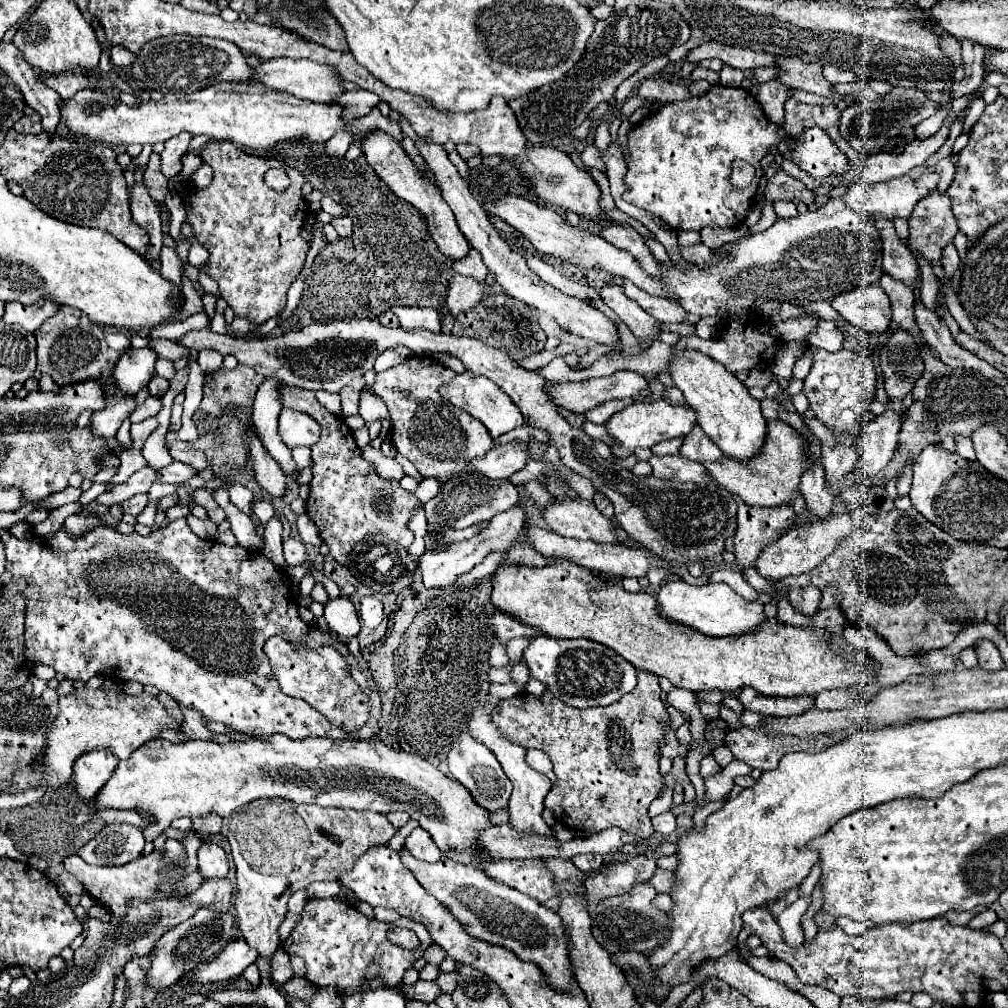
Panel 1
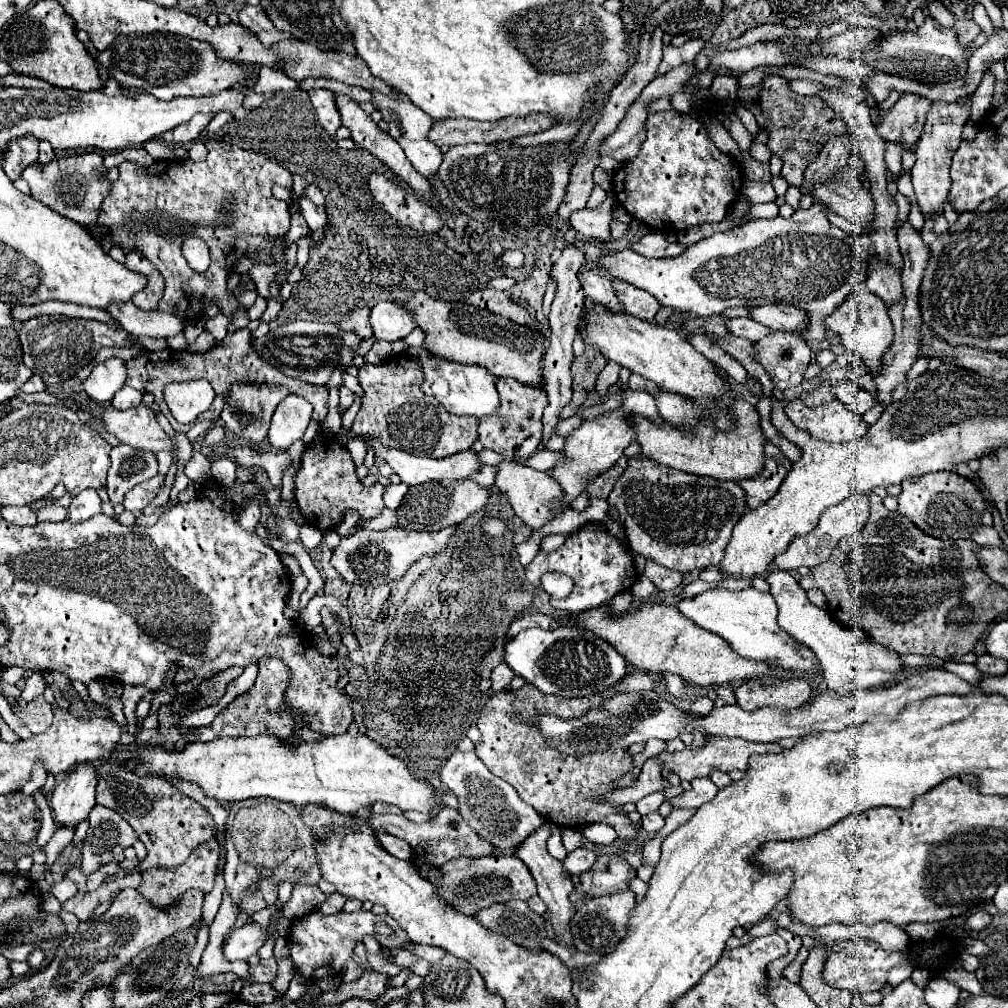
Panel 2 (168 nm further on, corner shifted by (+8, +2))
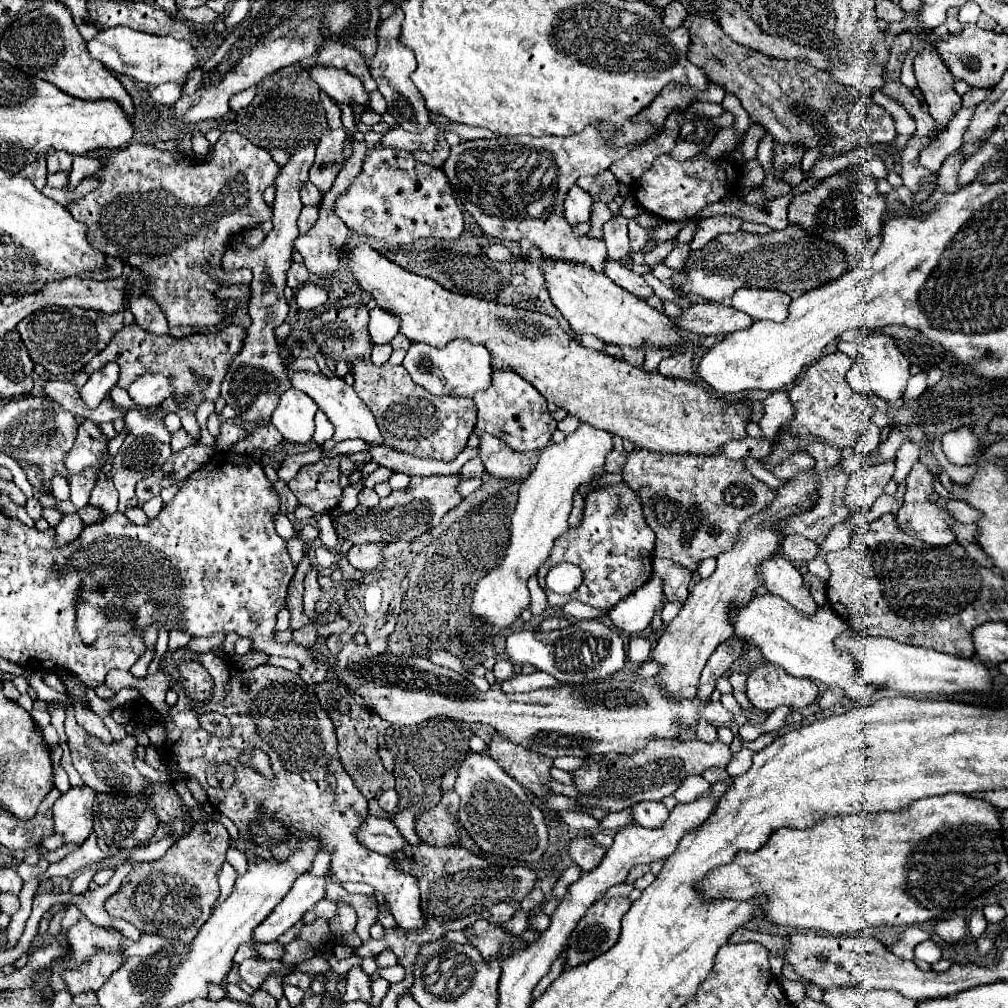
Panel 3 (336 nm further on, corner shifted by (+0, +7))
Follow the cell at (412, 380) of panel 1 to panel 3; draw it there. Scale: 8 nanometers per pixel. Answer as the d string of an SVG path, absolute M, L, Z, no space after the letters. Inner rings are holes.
M359 358L353 362L353 372L355 392L375 414L385 442L395 450L419 458L437 458L449 462L455 460L457 454L467 446L467 438L477 420L473 400L427 394L427 390L415 386L403 366L391 366L391 362L375 366L371 360Z

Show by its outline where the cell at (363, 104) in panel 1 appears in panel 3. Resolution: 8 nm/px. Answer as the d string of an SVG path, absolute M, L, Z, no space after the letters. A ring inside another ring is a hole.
M321 92L321 104L325 108L325 118L329 128L341 128L341 110L335 100L331 100L325 92Z

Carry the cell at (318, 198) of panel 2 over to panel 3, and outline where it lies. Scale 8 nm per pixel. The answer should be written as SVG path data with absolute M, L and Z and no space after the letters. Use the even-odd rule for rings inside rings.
M327 130L321 136L321 142L317 146L317 156L315 162L309 170L309 180L325 194L331 190L331 184L335 176L339 174L343 166L343 144L345 144L345 130Z

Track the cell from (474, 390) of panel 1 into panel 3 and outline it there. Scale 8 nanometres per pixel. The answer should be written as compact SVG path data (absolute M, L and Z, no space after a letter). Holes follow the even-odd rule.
M453 340L445 348L433 348L423 342L413 342L403 360L405 370L415 384L423 386L435 396L459 396L473 398L477 392L491 386L491 354L481 344L471 344L467 340Z

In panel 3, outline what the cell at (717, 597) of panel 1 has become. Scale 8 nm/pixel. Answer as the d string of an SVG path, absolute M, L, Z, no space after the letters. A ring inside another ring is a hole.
M763 594L749 600L747 604L737 602L729 608L729 616L735 636L755 644L767 662L781 666L787 674L819 680L827 686L837 684L851 700L867 700L873 696L875 688L859 682L859 670L855 670L855 662L851 662L851 656L839 654L833 648L833 638L839 632L847 630L847 626L851 624L839 618L829 606L819 606L819 614L815 618L803 618L801 614L795 614L795 610L791 610L791 606L787 606L787 602L783 602L779 596Z

